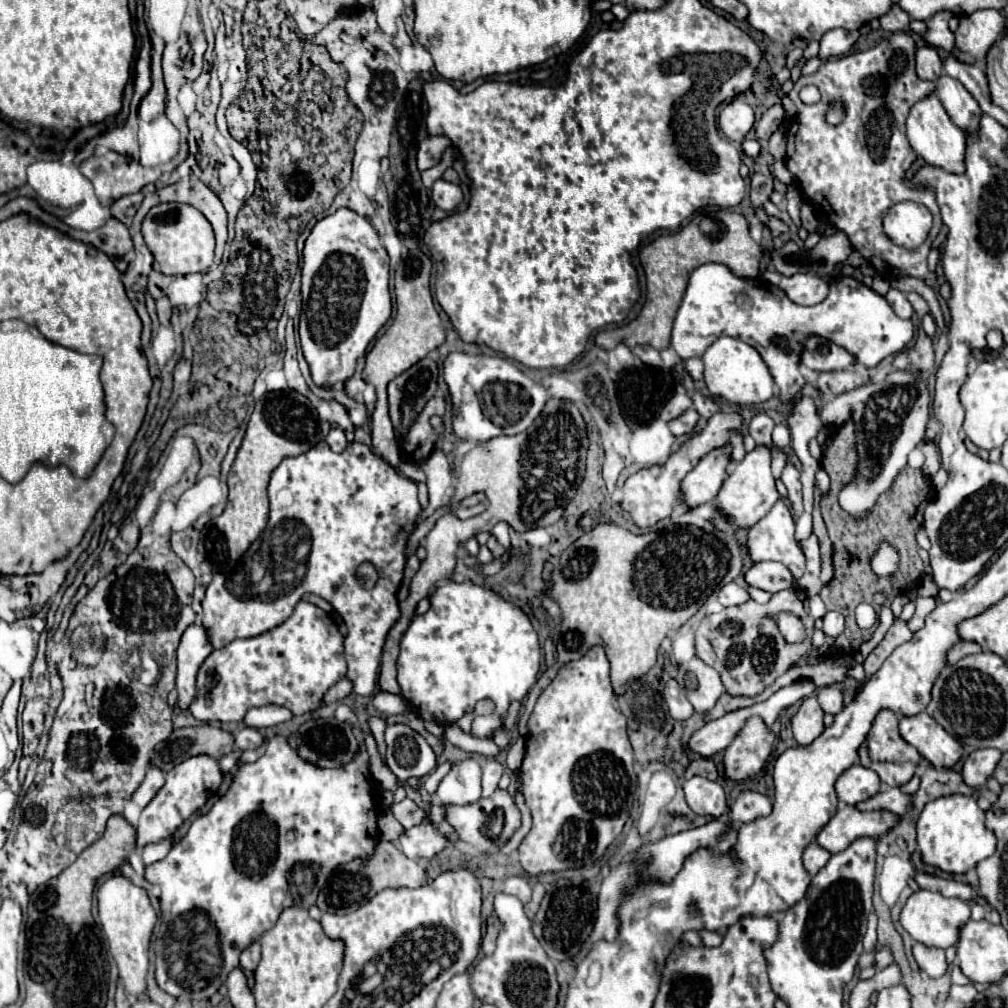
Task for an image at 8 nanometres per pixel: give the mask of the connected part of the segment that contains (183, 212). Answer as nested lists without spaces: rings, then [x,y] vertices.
[[[162,202],[150,208],[142,222],[144,240],[154,256],[154,268],[168,276],[204,272],[214,260],[214,230],[206,216],[190,204]]]

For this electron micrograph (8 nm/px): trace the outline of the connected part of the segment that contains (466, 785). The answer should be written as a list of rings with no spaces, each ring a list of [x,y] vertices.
[[[474,758],[454,764],[436,790],[436,800],[444,806],[448,804],[464,806],[476,802],[478,798],[480,798],[480,764]]]

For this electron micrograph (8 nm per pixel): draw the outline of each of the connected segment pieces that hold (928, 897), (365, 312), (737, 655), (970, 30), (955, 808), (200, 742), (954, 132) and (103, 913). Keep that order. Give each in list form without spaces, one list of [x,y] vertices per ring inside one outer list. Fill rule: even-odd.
[[[918,890],[906,900],[900,914],[900,924],[916,942],[922,942],[934,948],[948,948],[958,942],[958,928],[968,918],[970,918],[970,906],[964,900],[944,898],[942,894],[930,892],[930,890]]]
[[[338,208],[334,214],[322,218],[310,232],[304,246],[302,264],[302,316],[300,316],[300,344],[304,358],[310,364],[312,380],[318,386],[332,386],[352,376],[358,356],[362,356],[378,330],[386,324],[392,312],[392,298],[388,288],[388,252],[382,246],[372,222],[350,208]]]
[[[794,586],[774,594],[768,604],[748,600],[742,606],[724,608],[720,614],[706,616],[696,628],[696,656],[710,664],[714,670],[718,670],[722,684],[730,696],[754,698],[812,650],[812,634],[814,618],[808,610],[806,592]],[[780,612],[790,612],[802,620],[806,628],[806,638],[802,642],[790,644],[784,640],[776,622]]]
[[[976,10],[968,16],[960,16],[960,26],[954,32],[956,50],[952,54],[956,54],[956,58],[964,58],[964,62],[978,62],[978,64],[984,62],[988,50],[998,40],[1004,24],[1006,24],[1006,18],[998,10]]]
[[[952,794],[928,802],[916,822],[916,832],[924,864],[952,874],[974,870],[978,862],[986,860],[996,850],[996,834],[984,826],[984,810],[976,804],[974,796]]]
[[[208,724],[194,728],[178,728],[170,734],[166,742],[156,746],[152,764],[162,772],[170,772],[174,766],[178,766],[182,760],[188,760],[190,756],[208,754],[218,760],[232,750],[232,734],[226,730]]]
[[[930,92],[928,96],[924,96],[920,102],[916,102],[910,108],[910,114],[906,118],[906,134],[914,152],[922,156],[928,164],[942,166],[944,170],[954,172],[954,174],[964,172],[964,150],[966,150],[964,132],[950,120],[936,92]]]
[[[124,876],[108,878],[98,888],[98,916],[108,936],[110,952],[116,960],[126,994],[132,994],[136,998],[148,998],[146,996],[146,976],[148,976],[148,964],[150,964],[148,946],[150,946],[152,928],[156,924],[156,912],[146,896],[146,890],[134,886]]]

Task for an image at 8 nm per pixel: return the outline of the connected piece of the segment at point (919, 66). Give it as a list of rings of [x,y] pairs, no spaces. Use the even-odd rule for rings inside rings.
[[[922,46],[916,52],[916,72],[922,80],[936,80],[942,76],[942,60],[934,46]]]

